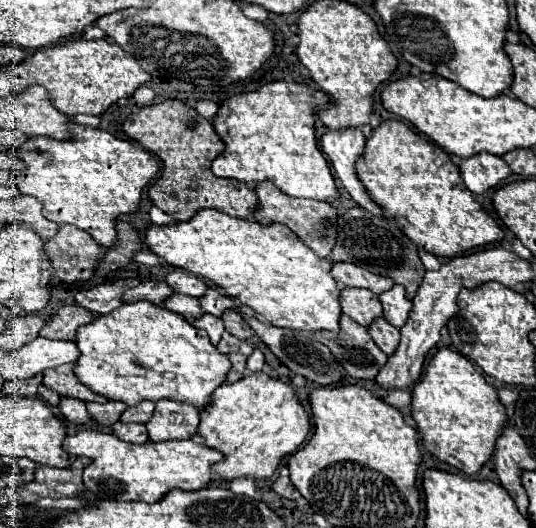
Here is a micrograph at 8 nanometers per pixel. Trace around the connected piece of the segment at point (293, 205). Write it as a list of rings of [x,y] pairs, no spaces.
[[[270,180],[258,182],[254,192],[258,196],[258,208],[254,208],[254,220],[256,222],[262,222],[262,224],[280,222],[280,224],[288,226],[320,258],[330,258],[330,252],[336,244],[336,226],[338,226],[336,224],[338,214],[336,214],[334,206],[330,206],[328,202],[320,202],[320,200],[292,198],[292,196],[280,192],[274,184],[270,184]]]

